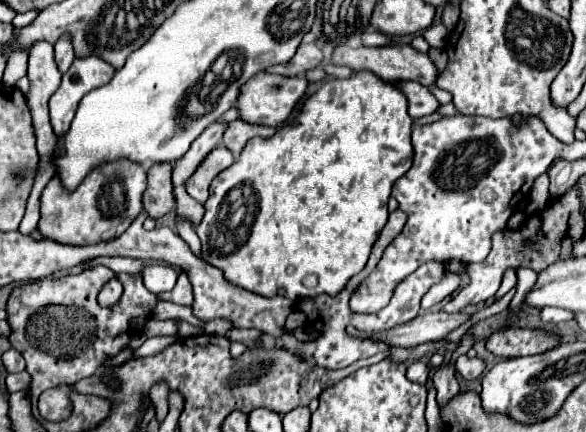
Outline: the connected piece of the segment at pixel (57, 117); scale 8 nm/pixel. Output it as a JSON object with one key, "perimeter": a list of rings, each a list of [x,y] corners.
{"perimeter":[[[98,57],[74,59],[72,67],[62,75],[58,91],[50,97],[50,121],[56,135],[68,131],[80,99],[88,91],[106,85],[112,75],[114,69]]]}

